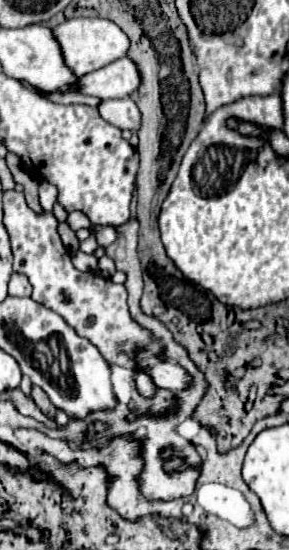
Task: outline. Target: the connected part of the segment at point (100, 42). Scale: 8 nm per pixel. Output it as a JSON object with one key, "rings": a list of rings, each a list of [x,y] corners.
{"rings":[[[104,18],[64,20],[62,24],[52,28],[52,36],[62,50],[62,58],[66,62],[66,66],[76,76],[82,76],[84,72],[94,72],[94,70],[126,56],[126,52],[128,52],[128,36],[124,36],[124,32],[116,24],[112,24],[110,20],[104,20]]]}

